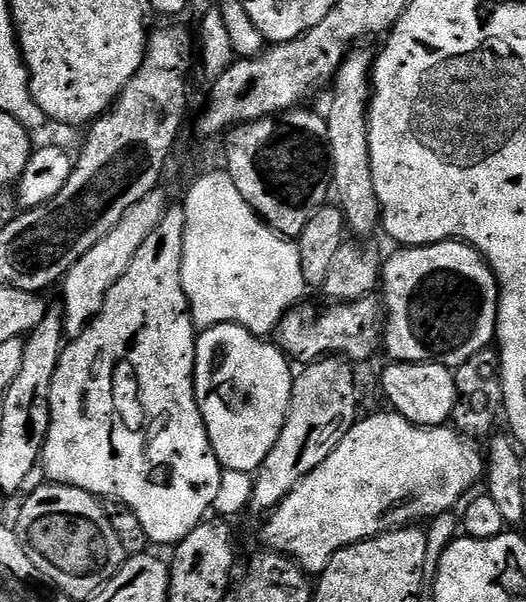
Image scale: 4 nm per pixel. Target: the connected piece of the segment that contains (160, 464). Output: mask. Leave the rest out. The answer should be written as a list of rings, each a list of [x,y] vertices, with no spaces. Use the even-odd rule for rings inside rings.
[[[168,205],[167,212],[163,215],[161,224],[157,224],[153,236],[149,236],[149,240],[145,240],[145,244],[137,248],[137,256],[133,256],[133,264],[129,264],[125,276],[121,276],[121,280],[117,280],[117,284],[109,288],[101,312],[77,337],[70,339],[64,345],[63,354],[59,357],[57,364],[57,372],[53,372],[51,381],[51,423],[41,455],[41,470],[51,477],[48,479],[52,483],[61,486],[76,486],[100,499],[114,500],[116,503],[127,506],[141,520],[141,528],[145,528],[148,543],[155,545],[156,542],[157,545],[168,546],[168,548],[174,547],[182,538],[189,536],[189,532],[193,532],[193,528],[200,526],[208,517],[214,500],[217,499],[217,492],[220,491],[224,471],[211,447],[195,395],[197,327],[191,318],[191,307],[187,305],[187,297],[181,280],[184,228],[185,212],[182,205]]]

